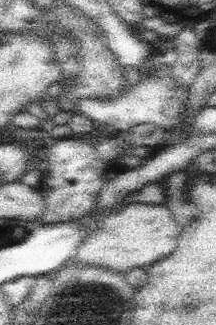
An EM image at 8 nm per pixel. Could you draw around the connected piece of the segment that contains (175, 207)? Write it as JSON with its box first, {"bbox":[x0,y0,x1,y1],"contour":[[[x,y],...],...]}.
{"bbox":[166,170,196,228],"contour":[[[179,170],[171,175],[171,179],[169,179],[171,185],[166,186],[166,191],[169,193],[169,201],[167,201],[167,203],[169,203],[169,209],[173,217],[175,217],[184,228],[186,228],[196,216],[196,210],[190,206],[188,194],[184,190],[185,181],[187,181],[187,173],[185,173],[185,170]]]}

